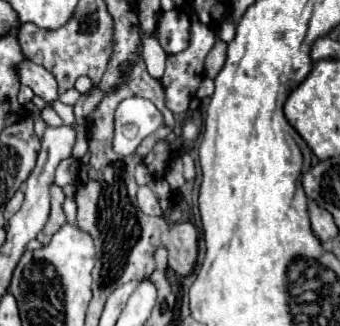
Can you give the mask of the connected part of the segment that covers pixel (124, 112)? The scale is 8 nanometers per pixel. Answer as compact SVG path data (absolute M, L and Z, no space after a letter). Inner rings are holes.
M131 97L119 103L115 113L113 147L119 155L131 155L139 143L163 125L163 115L149 99Z

